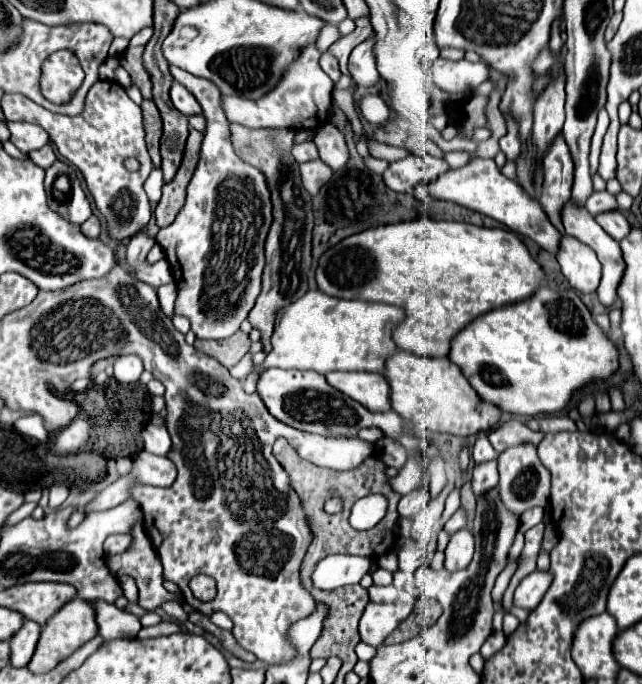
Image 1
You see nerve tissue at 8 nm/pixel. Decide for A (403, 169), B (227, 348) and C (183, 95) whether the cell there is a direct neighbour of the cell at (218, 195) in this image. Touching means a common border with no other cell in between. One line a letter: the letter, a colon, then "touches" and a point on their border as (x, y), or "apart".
A: apart
B: touches (218, 339)
C: touches (191, 93)

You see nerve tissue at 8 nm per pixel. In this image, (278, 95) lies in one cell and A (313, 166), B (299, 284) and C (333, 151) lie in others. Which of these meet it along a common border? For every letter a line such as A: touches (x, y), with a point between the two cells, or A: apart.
A: apart
B: touches (261, 127)
C: touches (321, 124)

